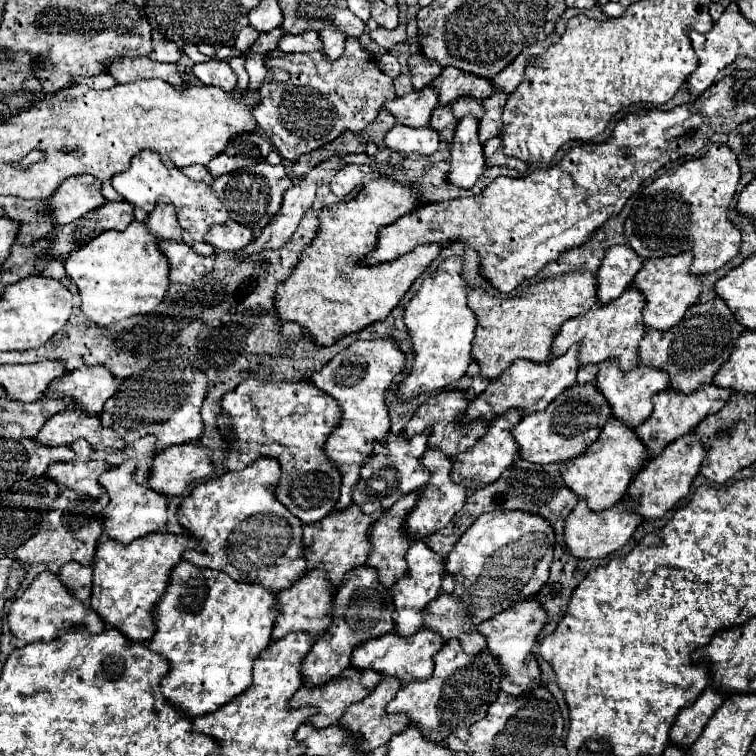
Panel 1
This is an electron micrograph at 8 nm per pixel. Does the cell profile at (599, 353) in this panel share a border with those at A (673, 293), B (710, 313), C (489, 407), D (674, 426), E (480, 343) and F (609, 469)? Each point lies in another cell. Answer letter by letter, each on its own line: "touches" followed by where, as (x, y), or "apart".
A: touches (643, 306)
B: touches (639, 344)
C: touches (567, 350)
D: apart
E: touches (563, 324)
F: apart

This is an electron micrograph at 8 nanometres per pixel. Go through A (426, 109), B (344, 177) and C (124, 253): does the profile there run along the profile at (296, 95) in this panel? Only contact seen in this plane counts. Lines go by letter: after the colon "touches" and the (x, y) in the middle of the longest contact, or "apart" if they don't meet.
A: touches (386, 101)
B: apart
C: apart

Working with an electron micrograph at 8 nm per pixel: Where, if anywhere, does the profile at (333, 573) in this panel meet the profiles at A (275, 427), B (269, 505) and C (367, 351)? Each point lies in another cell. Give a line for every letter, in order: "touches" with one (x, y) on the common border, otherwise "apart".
A: touches (320, 519)
B: touches (302, 549)
C: touches (343, 509)

